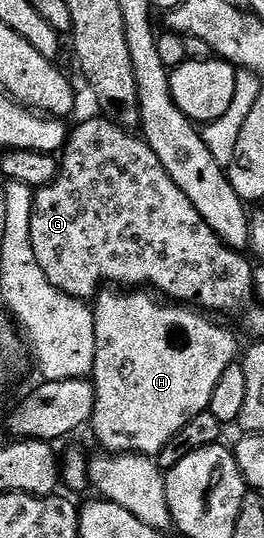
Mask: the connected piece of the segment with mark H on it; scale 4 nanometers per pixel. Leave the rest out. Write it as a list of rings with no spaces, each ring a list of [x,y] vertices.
[[[147,291],[100,292],[94,298],[93,312],[95,413],[91,416],[90,428],[95,429],[96,439],[107,448],[104,450],[108,454],[158,455],[189,419],[210,410],[217,382],[228,367],[236,364],[241,345],[239,349],[234,331],[218,325],[214,316],[194,307],[156,299]]]

